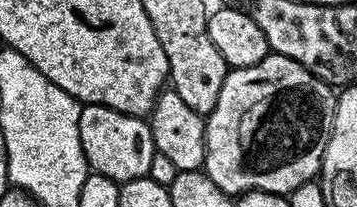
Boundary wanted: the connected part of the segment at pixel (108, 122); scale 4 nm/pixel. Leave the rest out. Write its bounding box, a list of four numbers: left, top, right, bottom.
[79,103,155,185]

